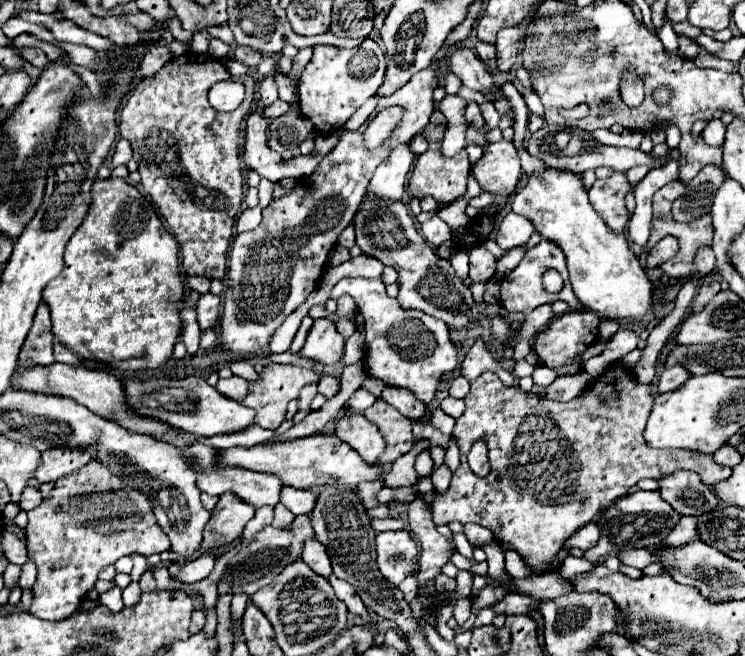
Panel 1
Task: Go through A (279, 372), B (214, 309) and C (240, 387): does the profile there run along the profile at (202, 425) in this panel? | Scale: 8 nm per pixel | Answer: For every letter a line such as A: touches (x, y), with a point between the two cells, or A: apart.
A: touches (250, 408)
B: apart
C: touches (226, 396)

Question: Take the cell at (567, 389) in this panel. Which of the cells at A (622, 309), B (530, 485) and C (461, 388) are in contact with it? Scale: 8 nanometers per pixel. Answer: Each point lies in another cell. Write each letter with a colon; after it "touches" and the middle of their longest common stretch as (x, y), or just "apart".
A: apart
B: touches (571, 398)
C: apart

